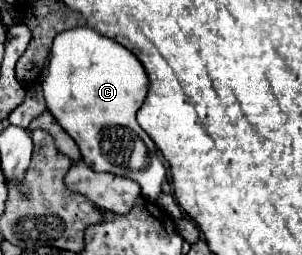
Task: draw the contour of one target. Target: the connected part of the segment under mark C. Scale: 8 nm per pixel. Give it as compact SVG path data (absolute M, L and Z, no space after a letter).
M91 27L69 29L55 37L51 53L49 53L47 75L43 79L43 93L45 93L47 109L51 111L55 121L79 145L83 161L93 171L105 171L105 173L129 177L141 185L145 199L155 201L161 193L161 183L165 179L165 167L163 167L163 161L159 157L155 143L135 121L135 115L145 101L147 89L149 89L149 77L141 61L129 49L121 47L117 41L99 35Z

